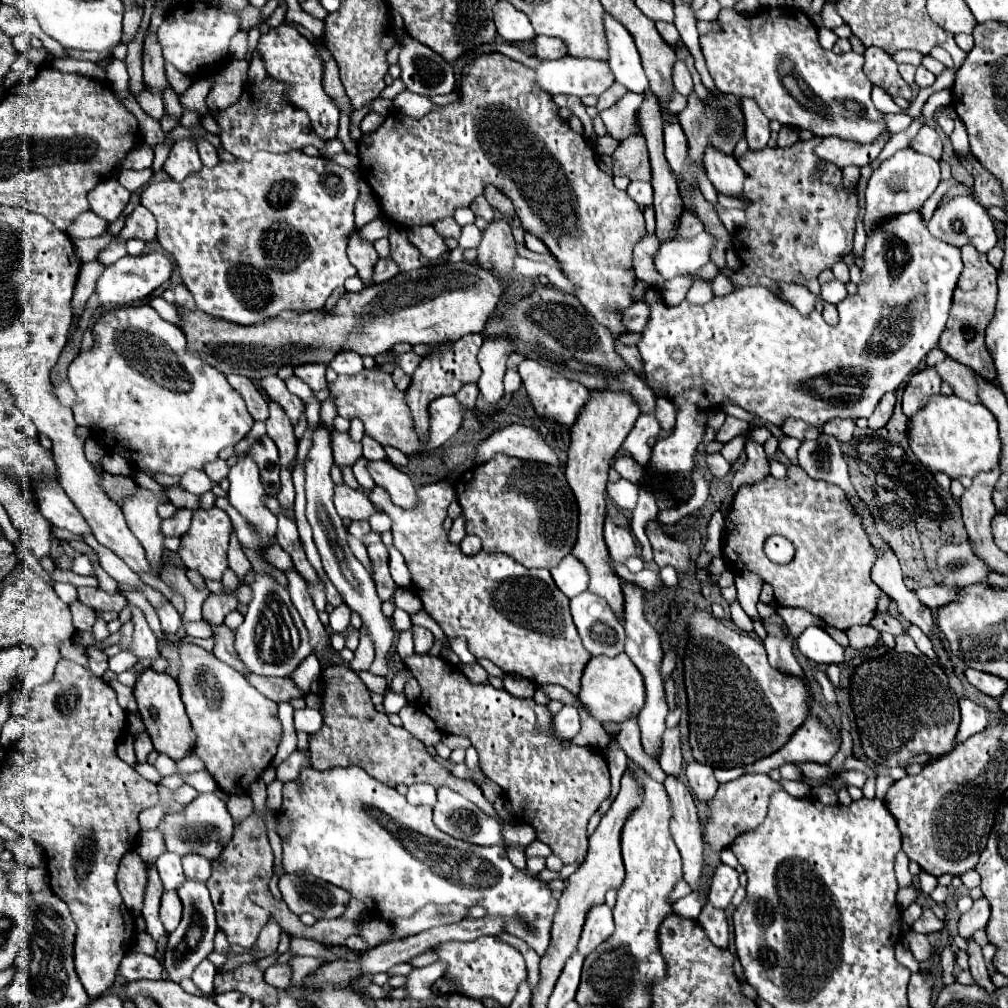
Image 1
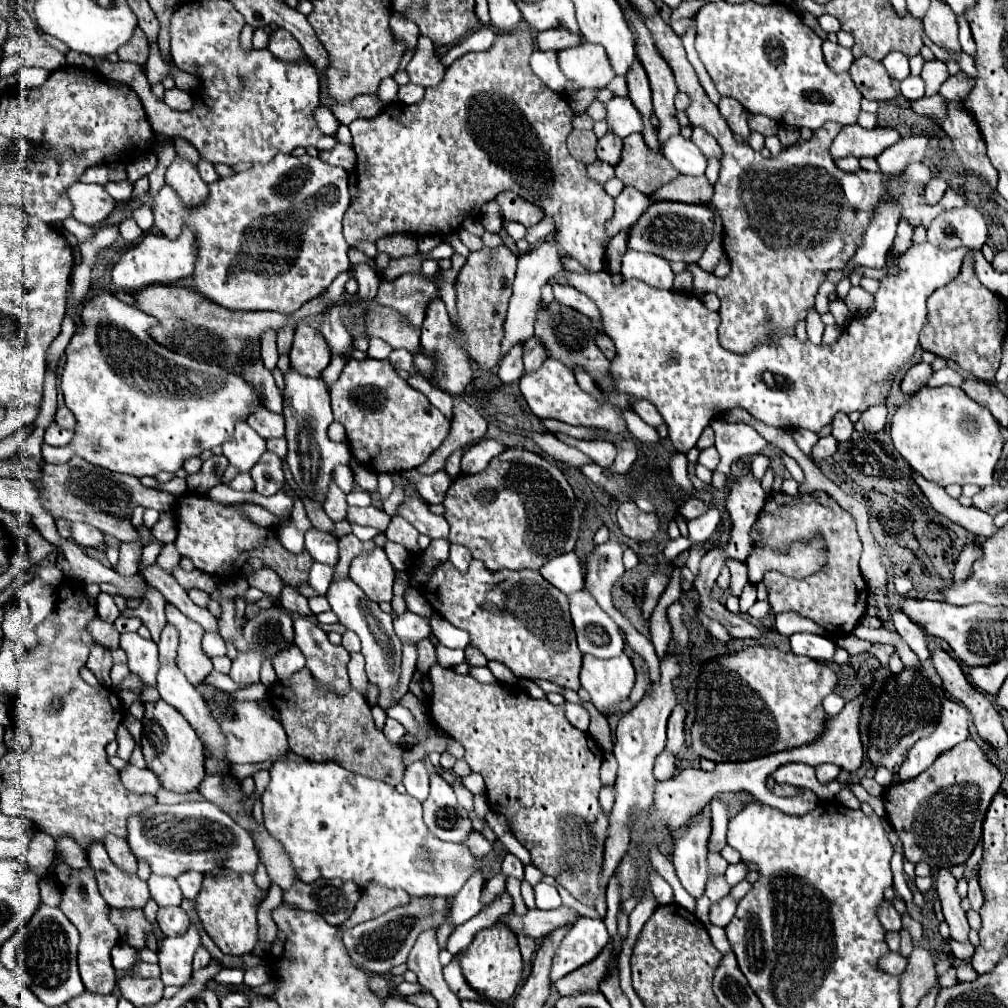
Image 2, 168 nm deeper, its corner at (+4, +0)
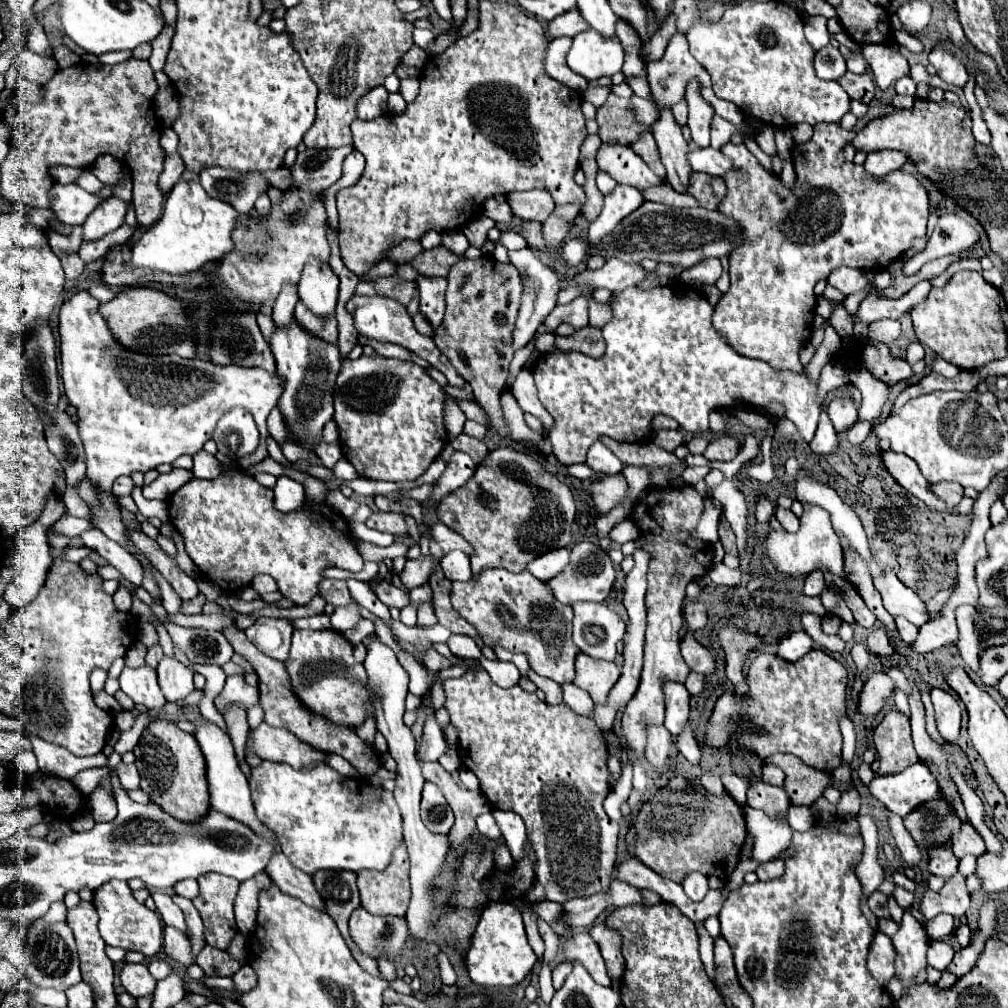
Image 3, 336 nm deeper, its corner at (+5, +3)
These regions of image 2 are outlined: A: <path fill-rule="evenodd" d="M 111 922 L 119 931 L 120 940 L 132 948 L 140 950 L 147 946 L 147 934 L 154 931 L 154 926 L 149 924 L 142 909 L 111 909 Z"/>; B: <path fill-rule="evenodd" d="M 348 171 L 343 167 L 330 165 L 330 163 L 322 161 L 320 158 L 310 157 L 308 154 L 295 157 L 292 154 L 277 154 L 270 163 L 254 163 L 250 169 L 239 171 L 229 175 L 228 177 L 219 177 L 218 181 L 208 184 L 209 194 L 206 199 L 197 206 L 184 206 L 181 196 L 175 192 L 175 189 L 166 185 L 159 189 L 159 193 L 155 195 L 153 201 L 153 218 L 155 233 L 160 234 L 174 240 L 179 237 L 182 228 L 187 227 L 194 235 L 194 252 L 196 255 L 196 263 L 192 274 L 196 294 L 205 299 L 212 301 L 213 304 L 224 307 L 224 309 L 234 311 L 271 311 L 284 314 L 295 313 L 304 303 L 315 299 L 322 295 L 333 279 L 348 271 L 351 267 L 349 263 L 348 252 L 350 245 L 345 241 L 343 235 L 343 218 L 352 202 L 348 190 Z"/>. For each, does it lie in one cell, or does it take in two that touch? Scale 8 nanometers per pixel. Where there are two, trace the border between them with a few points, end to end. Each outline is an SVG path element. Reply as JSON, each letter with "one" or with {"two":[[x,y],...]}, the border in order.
{"A":"one","B":"one"}

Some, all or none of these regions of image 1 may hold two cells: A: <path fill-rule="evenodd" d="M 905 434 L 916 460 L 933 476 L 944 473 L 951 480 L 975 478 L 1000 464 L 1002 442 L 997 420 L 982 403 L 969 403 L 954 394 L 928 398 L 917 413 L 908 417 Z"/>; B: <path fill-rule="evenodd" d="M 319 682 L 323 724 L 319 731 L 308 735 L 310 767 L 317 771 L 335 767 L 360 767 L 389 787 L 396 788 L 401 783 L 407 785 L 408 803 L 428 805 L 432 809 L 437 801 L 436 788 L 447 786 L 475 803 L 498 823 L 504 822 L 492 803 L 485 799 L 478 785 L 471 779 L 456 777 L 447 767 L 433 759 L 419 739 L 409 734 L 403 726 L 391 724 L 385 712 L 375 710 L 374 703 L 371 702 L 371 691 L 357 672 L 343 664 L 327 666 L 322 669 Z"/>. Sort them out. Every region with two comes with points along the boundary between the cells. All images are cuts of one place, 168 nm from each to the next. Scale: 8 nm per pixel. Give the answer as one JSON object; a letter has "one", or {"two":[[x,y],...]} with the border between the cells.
{"A":"one","B":{"two":[[408,786],[415,782],[427,782],[435,788]]}}

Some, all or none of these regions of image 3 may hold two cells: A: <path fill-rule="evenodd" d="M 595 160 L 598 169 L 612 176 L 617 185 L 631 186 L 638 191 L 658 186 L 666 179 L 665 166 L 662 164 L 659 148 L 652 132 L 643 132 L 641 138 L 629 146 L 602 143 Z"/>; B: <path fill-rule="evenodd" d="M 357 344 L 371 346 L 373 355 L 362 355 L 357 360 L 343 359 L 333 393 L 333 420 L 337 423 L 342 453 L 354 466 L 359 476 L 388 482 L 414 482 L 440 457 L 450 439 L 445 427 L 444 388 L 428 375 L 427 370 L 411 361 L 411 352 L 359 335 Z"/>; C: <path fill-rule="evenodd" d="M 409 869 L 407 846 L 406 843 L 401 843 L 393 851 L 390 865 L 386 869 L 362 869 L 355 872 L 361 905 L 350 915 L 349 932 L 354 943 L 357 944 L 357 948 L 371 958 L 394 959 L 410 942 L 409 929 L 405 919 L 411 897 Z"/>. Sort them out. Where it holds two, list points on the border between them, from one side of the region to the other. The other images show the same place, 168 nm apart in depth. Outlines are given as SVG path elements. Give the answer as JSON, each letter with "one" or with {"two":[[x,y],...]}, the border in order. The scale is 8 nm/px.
{"A":{"two":[[631,145],[630,148],[659,177],[664,179]]},"B":{"two":[[373,353],[392,357],[410,361]]},"C":{"two":[[361,905],[374,914],[404,917]]}}

